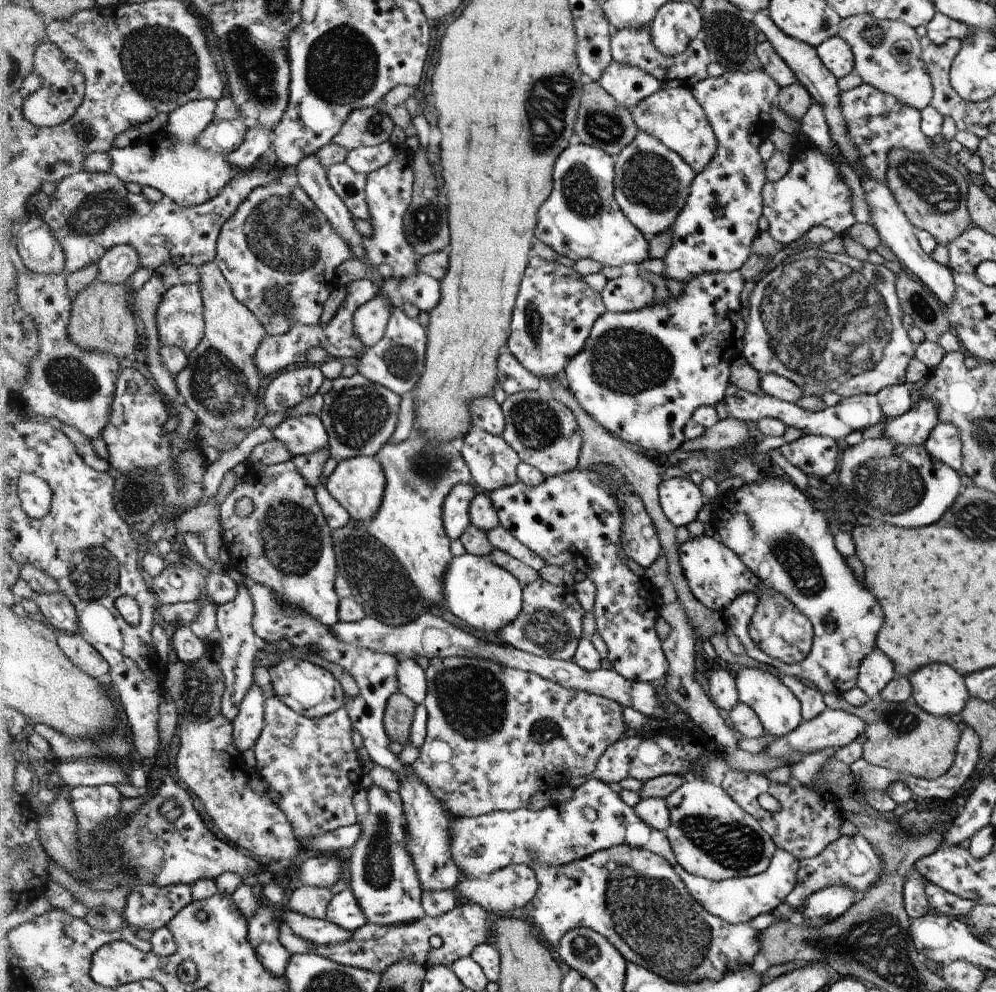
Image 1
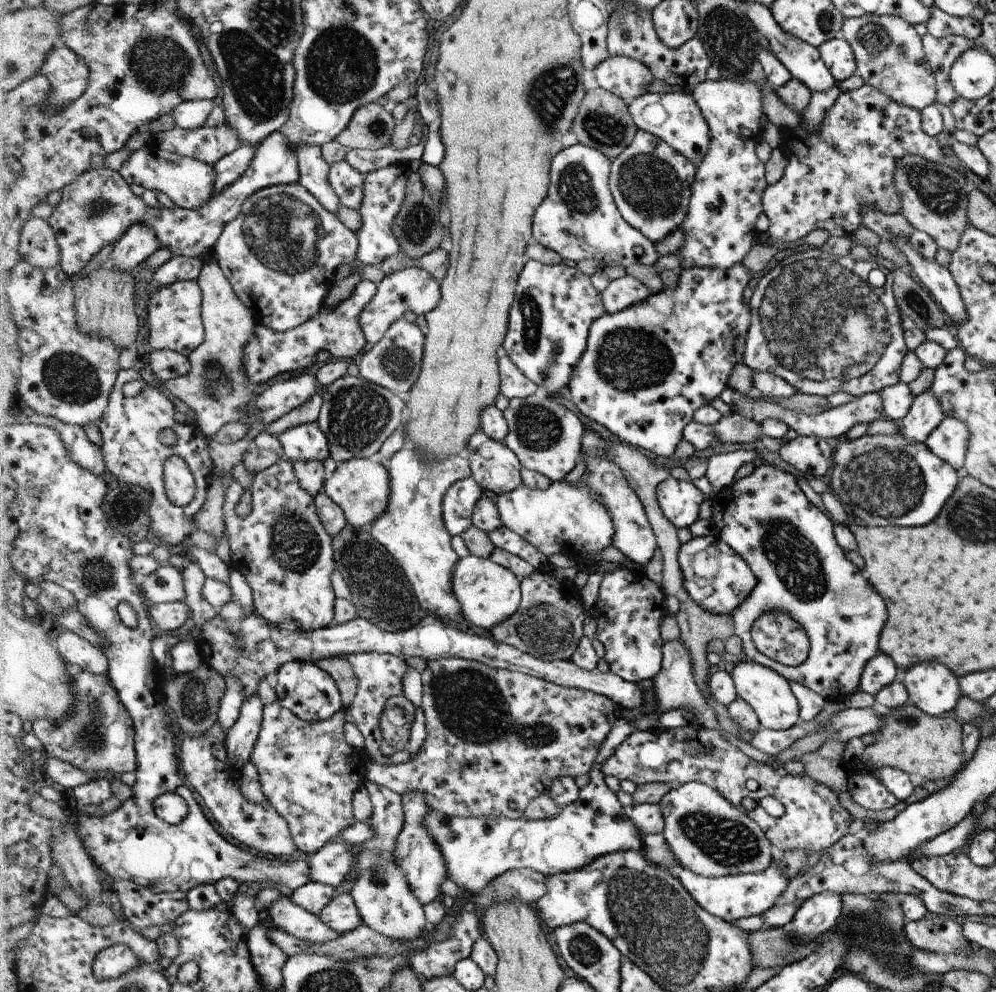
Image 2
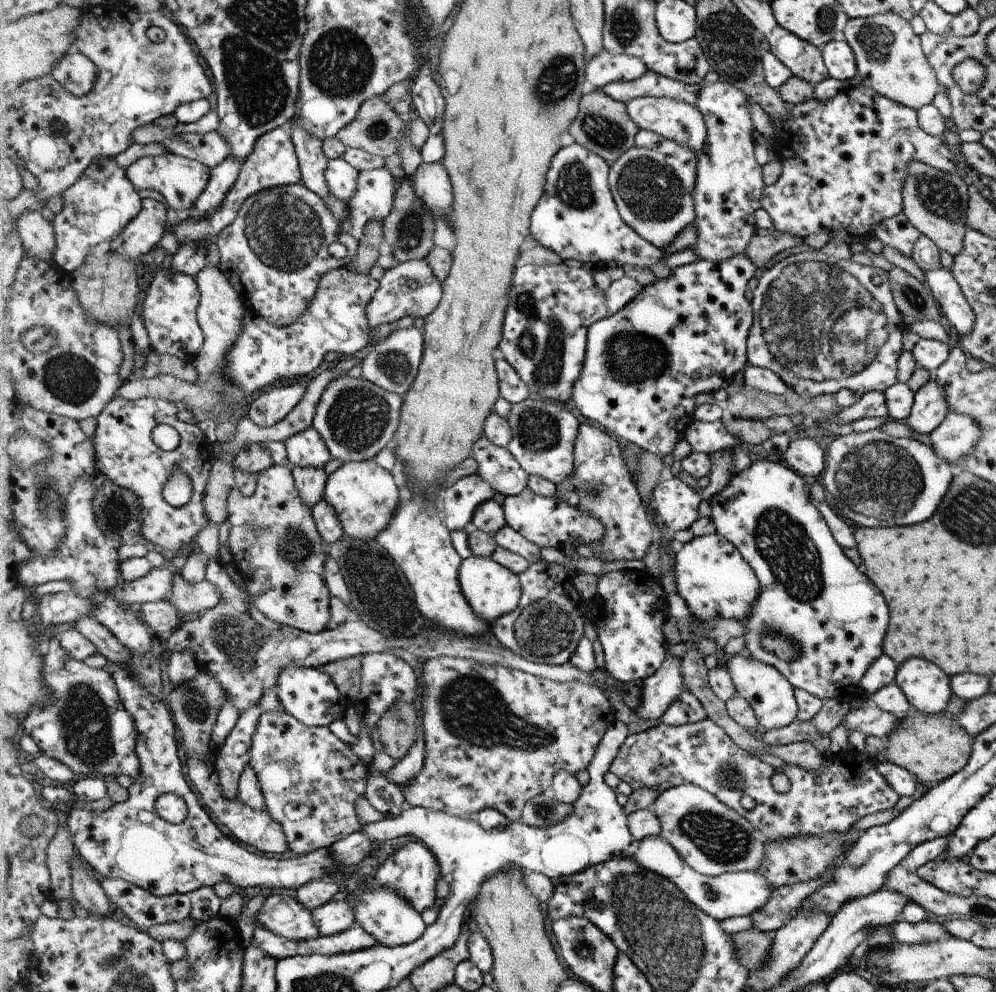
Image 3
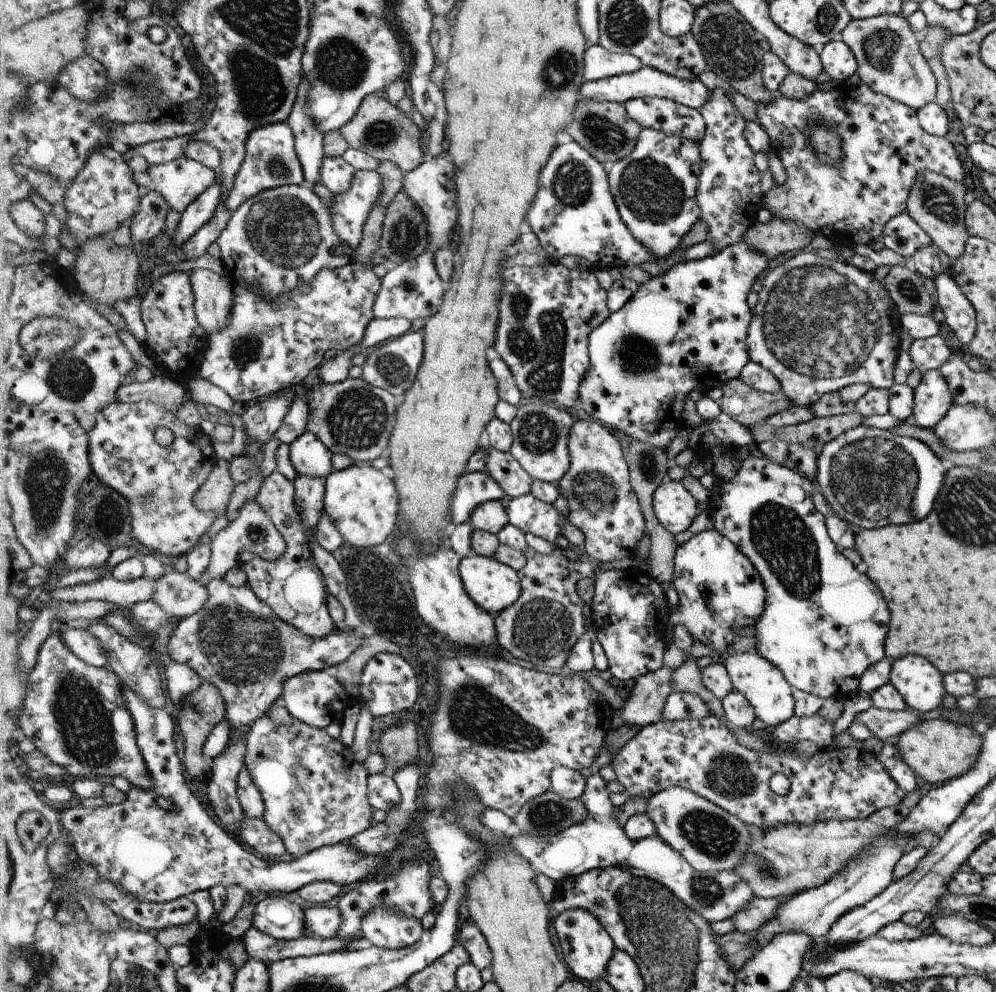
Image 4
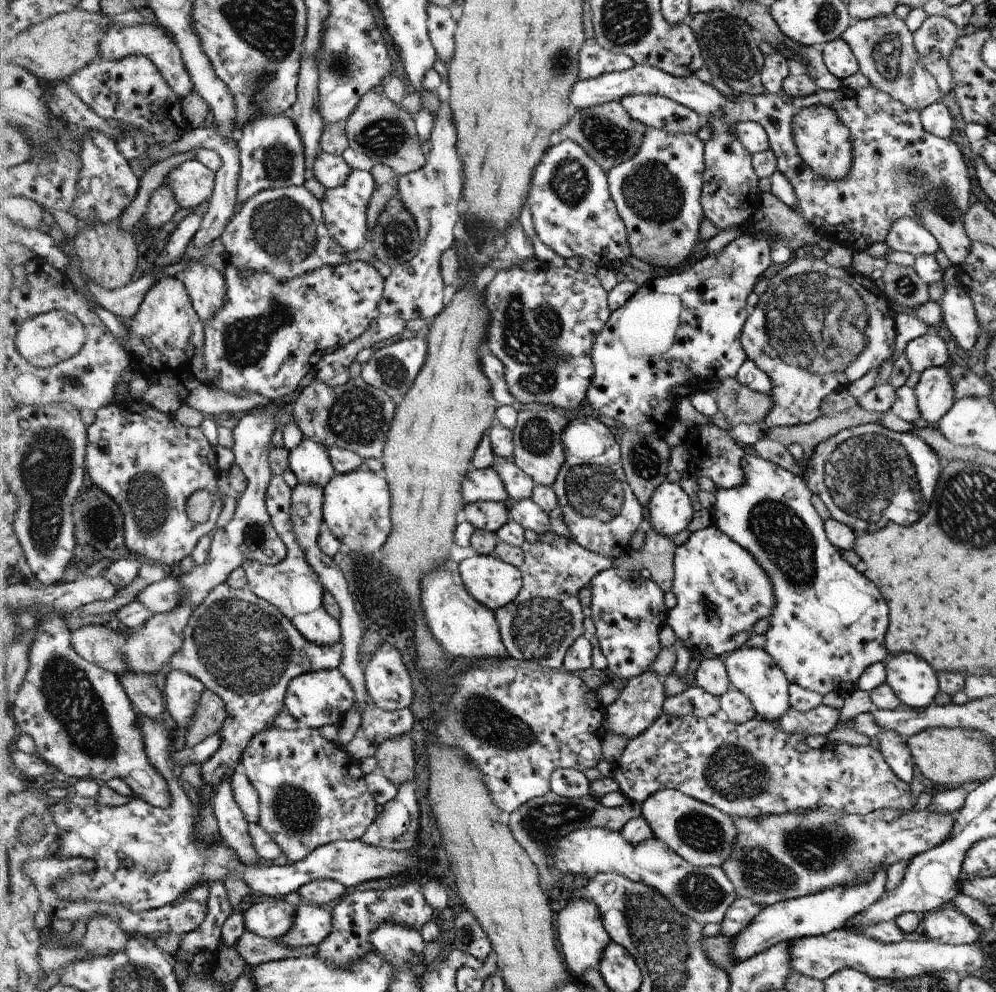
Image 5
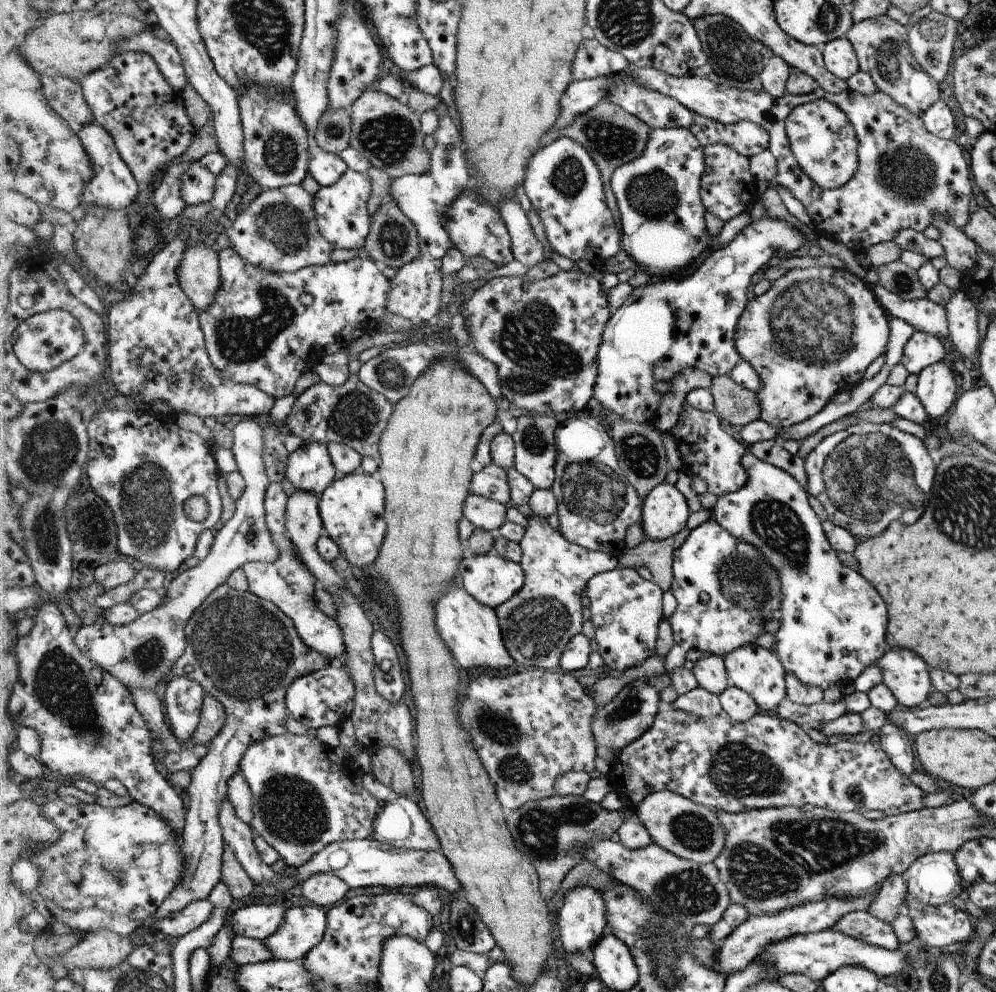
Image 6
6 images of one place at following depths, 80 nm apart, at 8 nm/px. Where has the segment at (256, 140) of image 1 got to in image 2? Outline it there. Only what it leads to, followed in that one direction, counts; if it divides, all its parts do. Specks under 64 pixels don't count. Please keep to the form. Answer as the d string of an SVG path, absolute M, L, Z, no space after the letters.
M258 143L254 145L242 145L236 152L225 156L215 167L218 174L218 182L215 184L214 197L221 195L224 189L234 184L251 166L251 162L258 152Z

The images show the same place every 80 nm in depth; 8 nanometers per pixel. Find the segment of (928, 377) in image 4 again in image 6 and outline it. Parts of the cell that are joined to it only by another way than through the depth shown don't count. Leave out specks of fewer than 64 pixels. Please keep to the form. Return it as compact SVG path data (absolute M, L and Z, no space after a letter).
M944 360L928 365L918 375L915 395L931 418L940 418L956 402L956 382Z

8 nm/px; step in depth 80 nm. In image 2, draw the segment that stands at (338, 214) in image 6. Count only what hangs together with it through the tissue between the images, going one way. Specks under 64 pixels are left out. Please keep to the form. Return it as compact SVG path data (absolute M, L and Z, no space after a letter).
M408 161L396 162L369 172L365 176L363 202L359 208L362 223L360 228L355 231L359 239L358 260L364 265L381 264L384 257L401 252L399 242L390 232L390 225L404 200L406 181L411 173L409 164Z

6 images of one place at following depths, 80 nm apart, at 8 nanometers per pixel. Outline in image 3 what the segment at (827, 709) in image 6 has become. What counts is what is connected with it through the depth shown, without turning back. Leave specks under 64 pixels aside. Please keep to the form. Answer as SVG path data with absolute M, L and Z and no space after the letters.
M795 718L788 726L772 729L759 730L760 737L769 745L789 745L800 741L811 742L819 751L825 753L831 744L830 736L824 736L816 729L814 721L803 721Z

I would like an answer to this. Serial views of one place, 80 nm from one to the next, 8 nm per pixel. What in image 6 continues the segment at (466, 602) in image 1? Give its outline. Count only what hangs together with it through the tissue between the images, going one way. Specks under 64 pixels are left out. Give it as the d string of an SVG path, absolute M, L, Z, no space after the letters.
M494 551L464 559L460 565L460 583L479 603L495 609L523 588L526 572L520 563L501 557Z

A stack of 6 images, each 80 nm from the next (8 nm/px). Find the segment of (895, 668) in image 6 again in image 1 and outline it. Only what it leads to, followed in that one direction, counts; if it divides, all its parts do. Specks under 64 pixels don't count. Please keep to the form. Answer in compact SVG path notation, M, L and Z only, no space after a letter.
M944 663L923 666L910 673L908 678L914 688L911 700L939 717L956 719L972 698L966 678Z

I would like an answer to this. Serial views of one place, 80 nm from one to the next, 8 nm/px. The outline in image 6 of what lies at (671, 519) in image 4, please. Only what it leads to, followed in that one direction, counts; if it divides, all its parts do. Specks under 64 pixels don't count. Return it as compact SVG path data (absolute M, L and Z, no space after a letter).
M662 482L643 498L640 524L650 541L666 541L687 528L688 514L686 498L674 485Z

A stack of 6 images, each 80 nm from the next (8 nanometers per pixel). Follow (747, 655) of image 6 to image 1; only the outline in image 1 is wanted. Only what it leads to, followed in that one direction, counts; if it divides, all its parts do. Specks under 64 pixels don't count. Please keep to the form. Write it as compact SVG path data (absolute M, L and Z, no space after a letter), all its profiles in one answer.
M739 666L732 669L739 700L756 712L766 732L777 737L791 733L804 721L798 698L781 680L780 676L756 667Z

